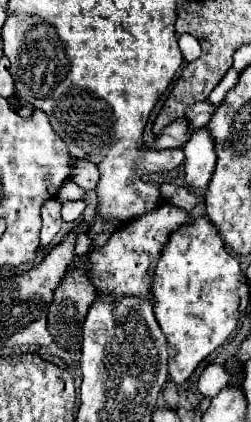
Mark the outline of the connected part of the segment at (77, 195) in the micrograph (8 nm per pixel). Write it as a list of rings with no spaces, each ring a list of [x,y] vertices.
[[[72,180],[68,184],[64,184],[64,188],[58,192],[58,200],[64,204],[64,202],[70,202],[70,200],[84,200],[86,196],[86,190],[80,188],[78,184],[74,184]]]

